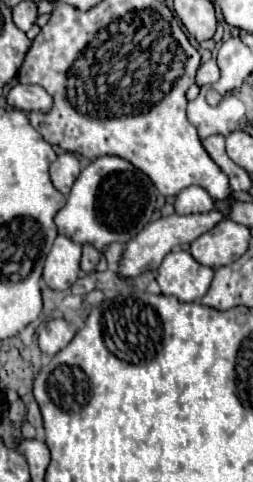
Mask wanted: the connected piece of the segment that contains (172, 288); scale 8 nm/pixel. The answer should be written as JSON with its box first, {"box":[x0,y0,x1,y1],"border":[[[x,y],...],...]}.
{"box":[156,250,214,302],"border":[[[174,250],[164,256],[156,282],[166,296],[176,296],[180,302],[198,302],[208,292],[212,276],[214,270],[198,264],[190,252]]]}

